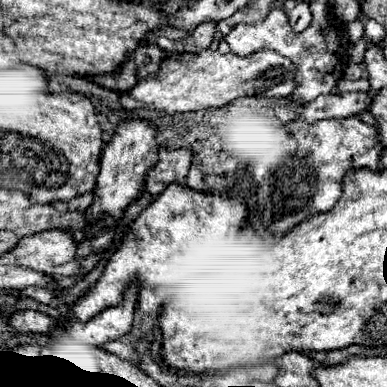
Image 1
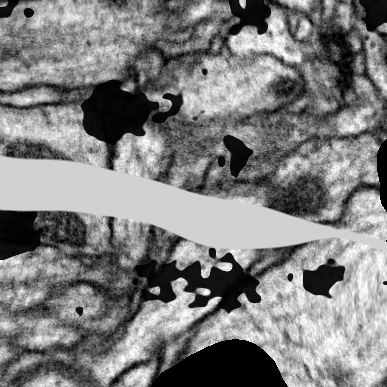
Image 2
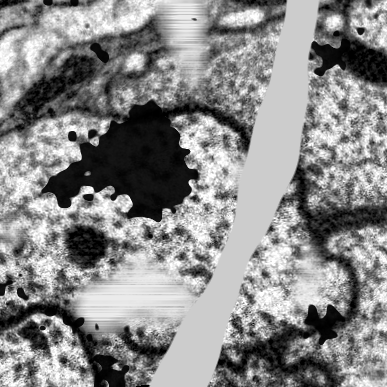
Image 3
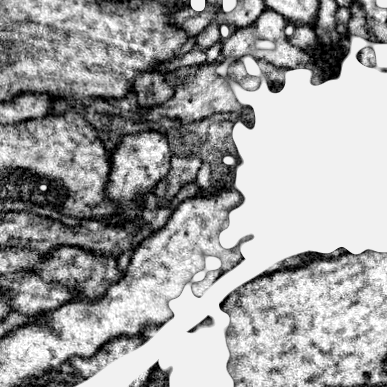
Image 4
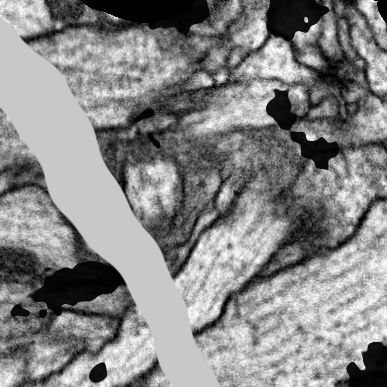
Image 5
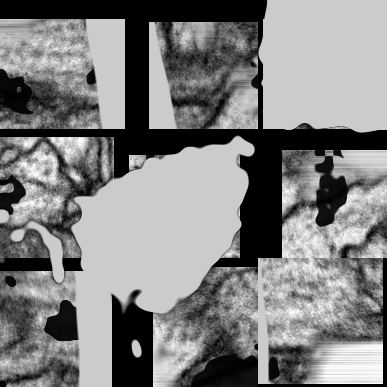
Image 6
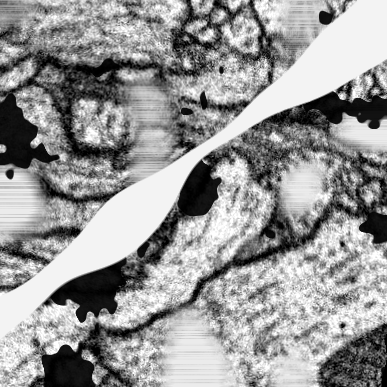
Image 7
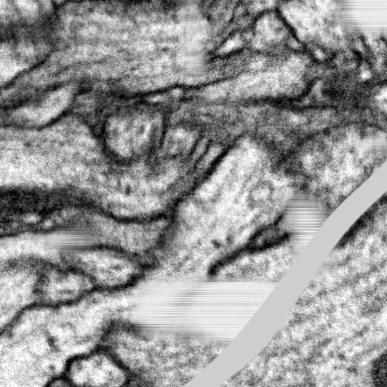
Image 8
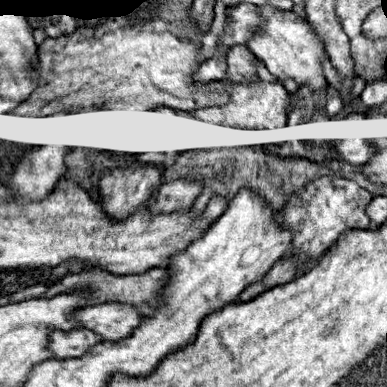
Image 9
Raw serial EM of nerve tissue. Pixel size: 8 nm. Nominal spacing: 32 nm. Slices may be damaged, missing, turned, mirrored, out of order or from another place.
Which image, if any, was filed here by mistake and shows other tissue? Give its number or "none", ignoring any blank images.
3

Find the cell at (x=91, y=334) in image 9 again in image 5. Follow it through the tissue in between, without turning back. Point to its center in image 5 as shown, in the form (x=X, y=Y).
(x=43, y=359)

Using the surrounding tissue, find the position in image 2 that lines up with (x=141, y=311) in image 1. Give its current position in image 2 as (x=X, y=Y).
(x=167, y=358)

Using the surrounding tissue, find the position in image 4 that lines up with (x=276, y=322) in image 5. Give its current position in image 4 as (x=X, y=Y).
(x=275, y=318)

